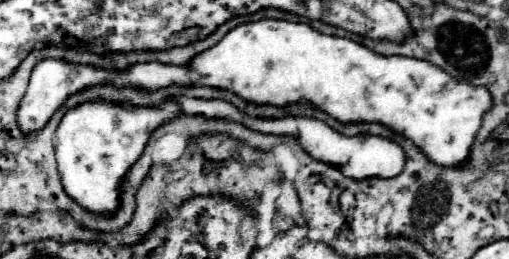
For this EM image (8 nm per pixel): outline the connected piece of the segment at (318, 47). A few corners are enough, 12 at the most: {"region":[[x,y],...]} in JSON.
{"region":[[308,24],[230,30],[188,66],[44,60],[36,134],[98,84],[230,90],[384,124],[444,168],[470,160],[486,88]]}

